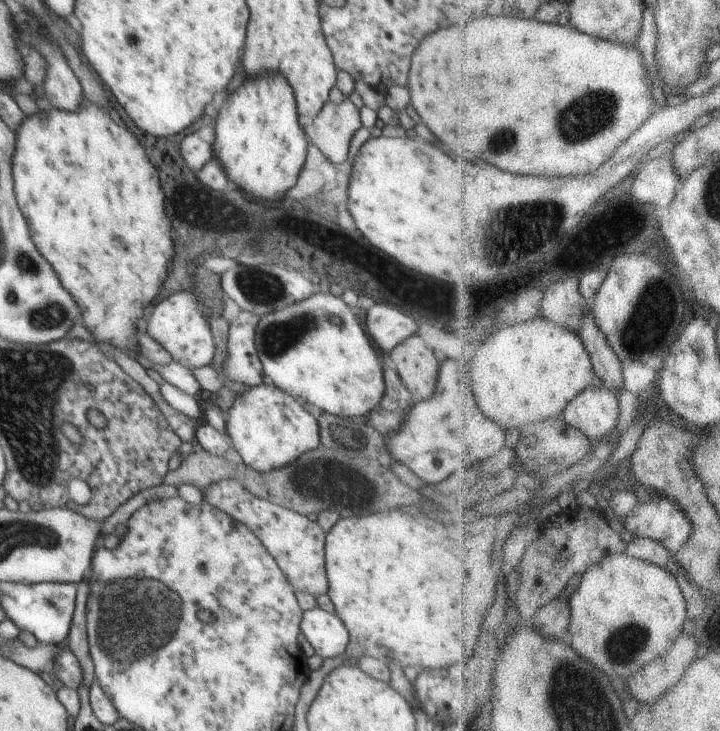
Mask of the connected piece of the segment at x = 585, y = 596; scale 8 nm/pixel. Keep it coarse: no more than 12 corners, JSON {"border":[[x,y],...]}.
{"border":[[628,552],[586,572],[572,646],[632,676],[680,640],[678,578]]}

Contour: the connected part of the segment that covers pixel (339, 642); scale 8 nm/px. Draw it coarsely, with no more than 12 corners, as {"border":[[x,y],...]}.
{"border":[[318,606],[304,612],[302,634],[324,660],[344,655],[348,629]]}

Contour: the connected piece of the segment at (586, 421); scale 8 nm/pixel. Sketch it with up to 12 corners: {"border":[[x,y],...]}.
{"border":[[598,382],[564,416],[588,438],[616,430],[620,400]]}

